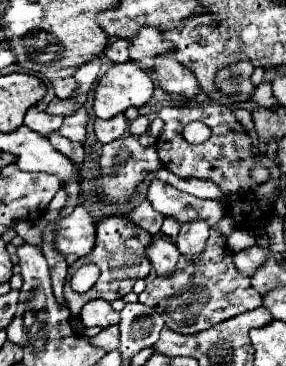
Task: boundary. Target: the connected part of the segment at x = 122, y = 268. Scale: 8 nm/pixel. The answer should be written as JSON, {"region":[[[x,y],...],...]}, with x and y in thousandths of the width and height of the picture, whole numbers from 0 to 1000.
{"region":[[[378,590],[378,596],[343,601],[343,612],[336,612],[336,672],[322,678],[315,694],[273,705],[266,727],[336,721],[350,732],[350,760],[308,798],[266,803],[259,792],[245,792],[245,754],[238,754],[231,781],[224,781],[224,814],[231,814],[231,831],[245,842],[245,858],[273,863],[280,842],[308,820],[329,820],[329,814],[357,814],[357,820],[378,820],[378,825],[427,814],[441,798],[462,792],[476,760],[510,760],[524,749],[531,727],[517,721],[517,705],[503,699],[503,672],[517,672],[524,650],[531,645],[517,634],[490,634],[490,623],[462,623],[462,612],[448,612],[448,601],[434,601],[427,590]]]}

